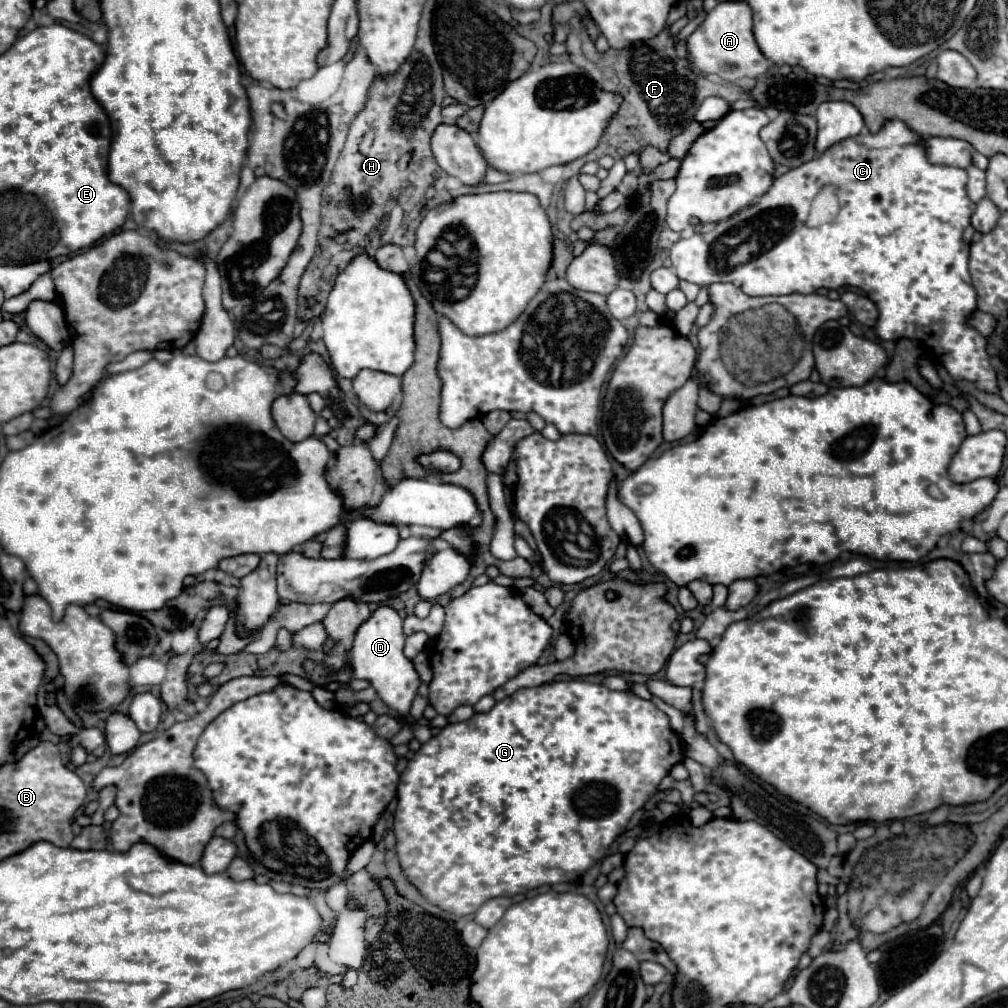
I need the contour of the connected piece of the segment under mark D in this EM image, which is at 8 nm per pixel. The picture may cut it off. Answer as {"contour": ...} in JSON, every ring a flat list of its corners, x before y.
{"contour":[[381,606,373,612,373,616,361,624,361,632,357,632,357,640,353,640,352,648,349,651,349,660,353,672,357,672,357,678,367,680,377,696,397,712,397,716,407,718,411,704,417,696,417,690,421,686,421,678,409,658,403,654,405,634,403,634,403,620,399,614,389,608]]}

